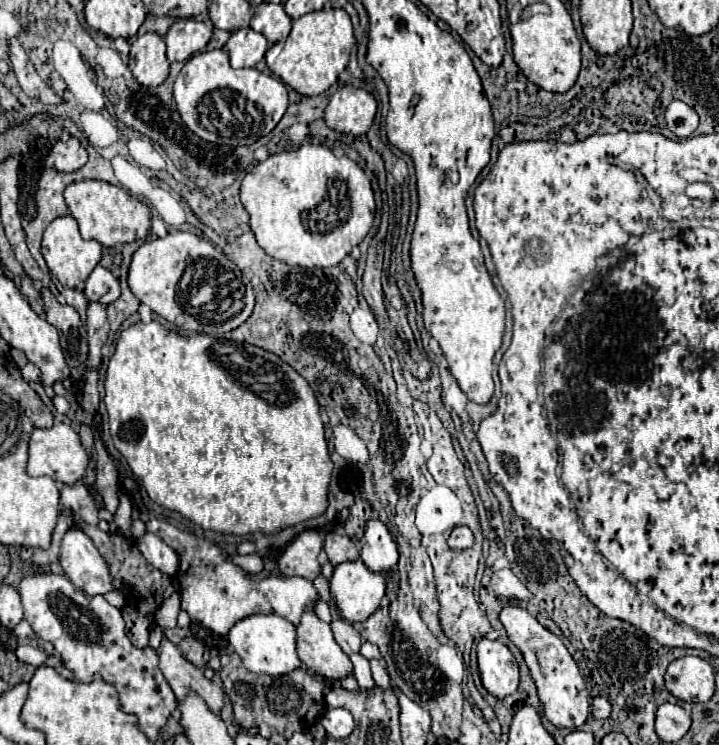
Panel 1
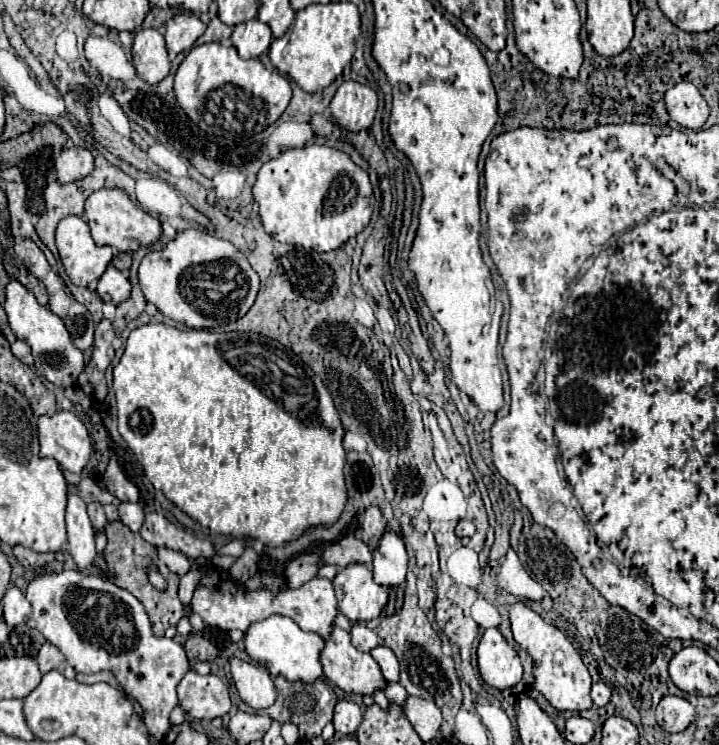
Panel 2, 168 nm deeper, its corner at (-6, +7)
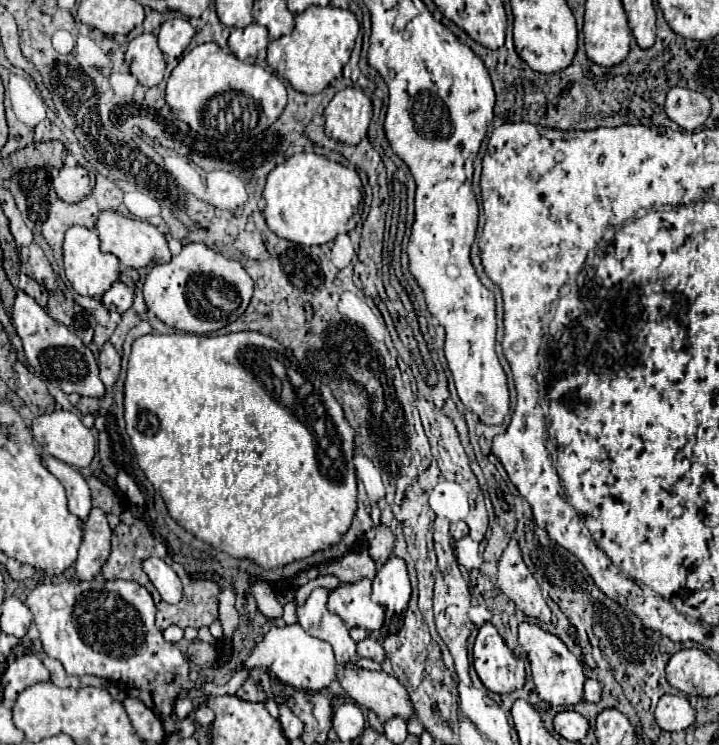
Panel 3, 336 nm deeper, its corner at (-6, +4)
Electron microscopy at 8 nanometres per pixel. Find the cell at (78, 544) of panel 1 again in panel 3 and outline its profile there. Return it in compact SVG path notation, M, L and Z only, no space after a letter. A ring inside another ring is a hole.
M42 453L42 465L64 485L66 495L68 495L68 509L74 515L78 515L82 521L86 521L86 517L92 509L92 503L90 503L88 483L80 475L80 471L46 453Z

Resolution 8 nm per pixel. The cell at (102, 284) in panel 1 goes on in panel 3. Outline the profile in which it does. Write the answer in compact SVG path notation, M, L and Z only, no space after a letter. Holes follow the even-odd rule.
M116 281L112 285L112 289L102 297L102 303L108 311L118 311L118 313L124 313L132 307L132 299L134 295L130 293L130 289L122 283L122 281Z

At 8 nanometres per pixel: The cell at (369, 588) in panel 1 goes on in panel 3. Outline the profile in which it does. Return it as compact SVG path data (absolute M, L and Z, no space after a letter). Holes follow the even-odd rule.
M370 579L346 583L328 597L328 611L336 613L348 627L378 631L384 623L384 609L370 599Z

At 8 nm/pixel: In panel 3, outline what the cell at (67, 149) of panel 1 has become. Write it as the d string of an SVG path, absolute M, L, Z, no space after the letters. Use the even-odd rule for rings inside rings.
M76 165L76 167L62 167L54 181L54 191L58 195L58 199L62 199L64 203L78 203L82 201L86 195L92 193L94 189L94 173L86 171L84 167Z

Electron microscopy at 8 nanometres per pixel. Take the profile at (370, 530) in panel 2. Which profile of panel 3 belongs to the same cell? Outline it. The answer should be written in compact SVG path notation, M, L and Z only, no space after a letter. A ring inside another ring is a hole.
M386 525L376 527L374 535L376 537L370 543L370 557L374 559L376 567L380 569L388 561L392 551L394 551L394 535L392 535L392 531Z

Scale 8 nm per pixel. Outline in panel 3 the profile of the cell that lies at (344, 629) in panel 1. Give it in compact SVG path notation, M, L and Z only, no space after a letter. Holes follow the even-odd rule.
M370 637L358 643L358 655L360 657L368 657L368 659L372 659L376 663L384 663L386 661L386 653L384 653L382 645L378 641L370 639Z

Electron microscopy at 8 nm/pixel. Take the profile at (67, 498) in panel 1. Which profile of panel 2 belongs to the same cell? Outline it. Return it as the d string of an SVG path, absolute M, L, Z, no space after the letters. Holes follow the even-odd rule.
M90 502L88 504L88 514L90 514L90 520L92 520L92 526L94 530L102 530L106 526L106 516L104 516L104 510L102 510L102 504L98 502Z

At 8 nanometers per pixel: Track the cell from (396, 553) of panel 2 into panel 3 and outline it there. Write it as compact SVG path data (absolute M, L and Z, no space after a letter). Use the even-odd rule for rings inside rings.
M396 555L378 569L372 581L372 601L382 605L388 615L400 615L410 601L410 579L406 563Z

